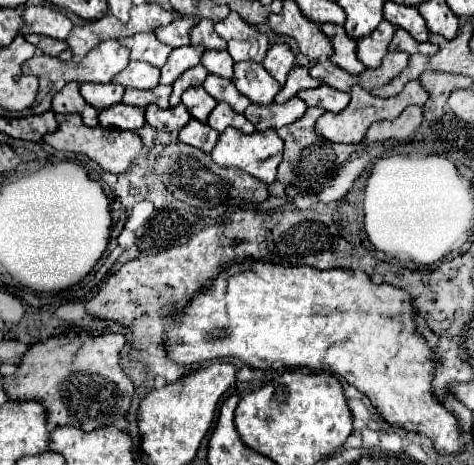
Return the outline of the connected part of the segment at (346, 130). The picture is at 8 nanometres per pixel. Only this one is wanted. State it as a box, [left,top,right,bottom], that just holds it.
[316,80,428,144]

